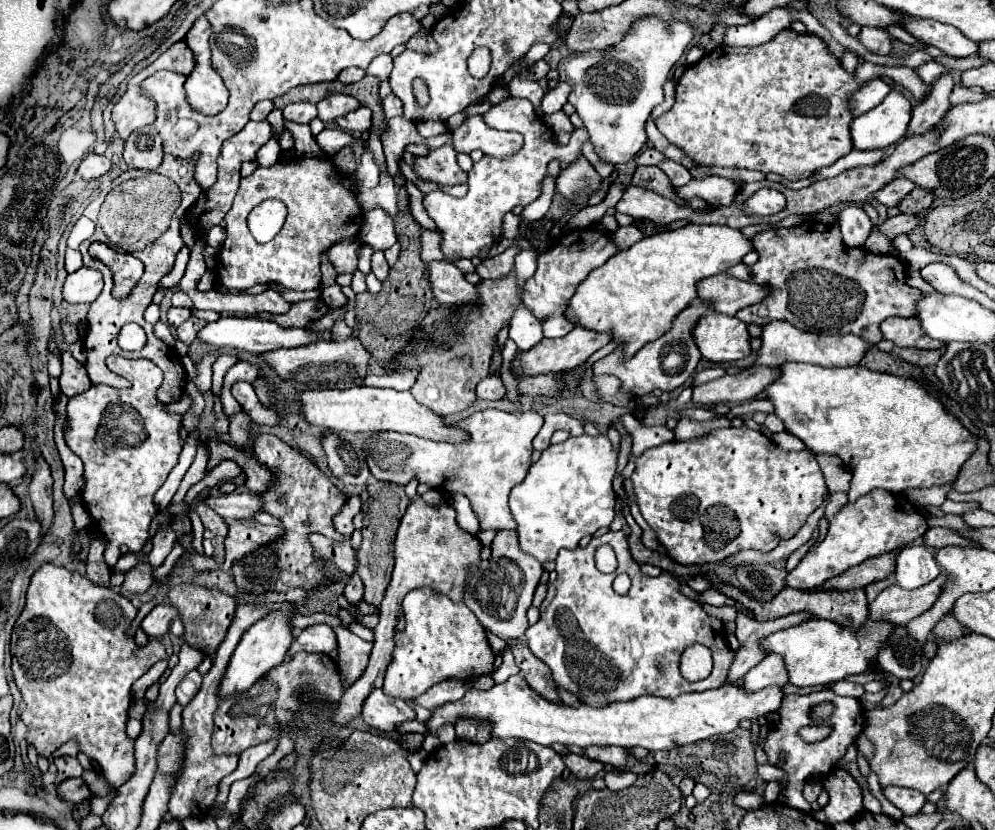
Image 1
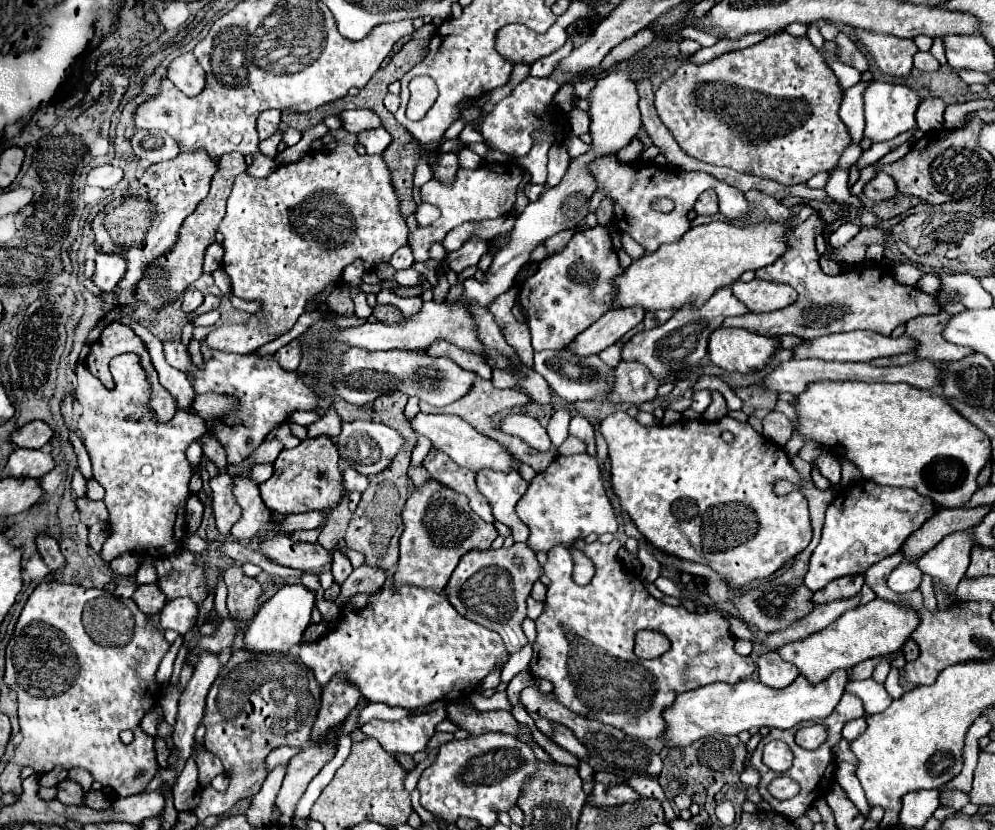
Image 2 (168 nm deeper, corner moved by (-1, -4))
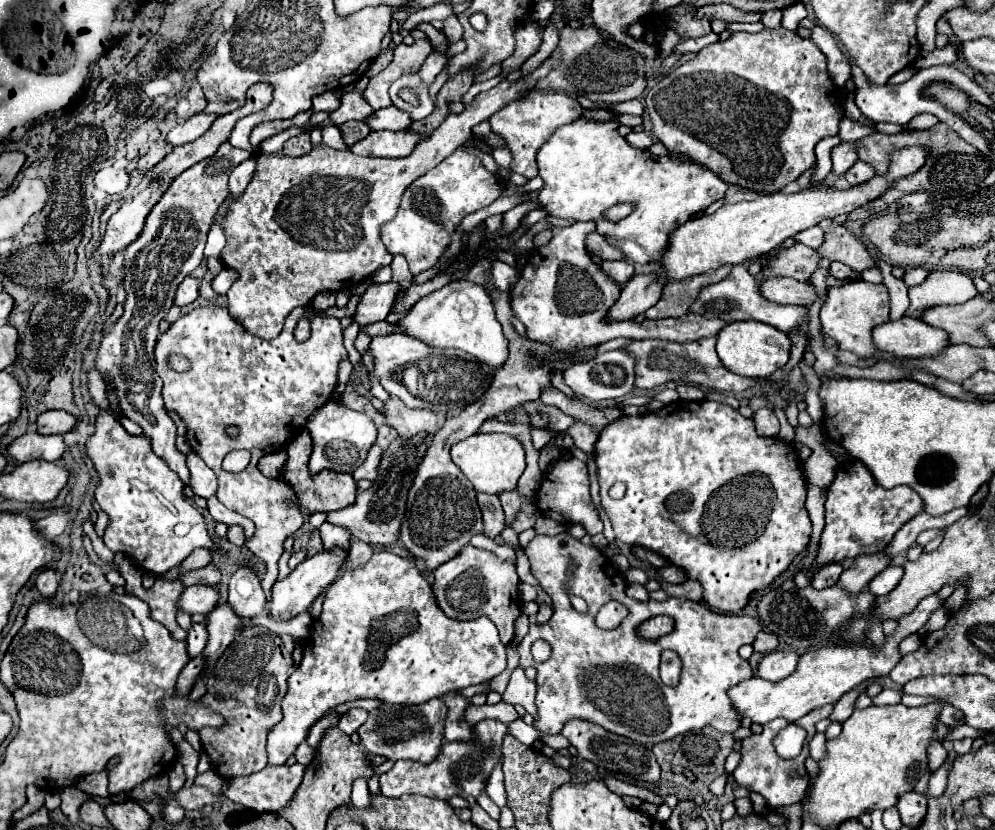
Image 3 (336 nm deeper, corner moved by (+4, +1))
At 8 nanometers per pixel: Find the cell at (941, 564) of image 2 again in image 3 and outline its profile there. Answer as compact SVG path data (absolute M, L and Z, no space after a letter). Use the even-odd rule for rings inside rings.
M928 596L924 598L916 608L914 612L910 612L908 616L902 616L898 620L898 628L892 636L886 636L884 640L884 646L880 650L876 650L874 646L866 646L866 644L860 644L860 642L846 642L846 644L834 644L834 646L822 646L818 650L810 650L806 654L800 656L800 662L798 662L798 668L794 674L790 674L788 678L772 684L772 682L766 682L758 676L752 676L750 680L730 688L730 698L732 698L732 704L736 706L736 710L750 718L752 722L756 724L766 724L774 718L786 718L788 722L794 722L798 718L802 718L804 714L808 714L812 708L820 708L824 704L834 704L838 702L838 698L860 686L862 682L866 680L880 680L884 676L890 674L890 670L902 660L902 654L898 650L900 642L906 638L906 634L914 634L918 632L928 616L940 606L940 600L938 596Z

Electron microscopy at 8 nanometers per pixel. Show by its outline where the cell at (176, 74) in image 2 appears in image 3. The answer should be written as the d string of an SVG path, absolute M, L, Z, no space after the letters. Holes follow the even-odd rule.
M194 82L192 88L190 88L190 92L178 100L178 106L176 106L176 116L178 116L178 120L180 120L180 122L186 122L186 120L190 120L192 116L200 114L200 112L204 110L204 104L206 104L206 96L204 96L200 84Z

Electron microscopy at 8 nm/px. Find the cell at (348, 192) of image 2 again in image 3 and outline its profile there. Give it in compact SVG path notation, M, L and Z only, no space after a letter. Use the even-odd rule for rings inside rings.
M552 56L550 60L544 60L542 66L538 66L528 78L520 78L514 84L502 80L492 90L480 92L470 106L466 106L460 114L450 114L448 120L444 120L444 124L432 132L430 140L422 142L406 158L364 158L352 154L350 150L338 152L328 146L312 148L310 154L298 158L282 154L260 154L256 160L256 172L244 194L238 200L230 202L220 218L216 216L216 224L226 234L226 248L222 252L224 266L240 274L226 294L230 314L246 328L246 332L268 340L280 334L284 320L294 308L310 304L318 292L346 290L350 284L358 284L370 278L378 268L390 266L392 254L384 248L378 230L384 222L394 218L400 198L410 182L414 182L418 176L460 148L472 134L472 126L488 120L504 104L518 100L518 94L522 90L532 90L536 80L546 76L556 66L556 62L558 60Z

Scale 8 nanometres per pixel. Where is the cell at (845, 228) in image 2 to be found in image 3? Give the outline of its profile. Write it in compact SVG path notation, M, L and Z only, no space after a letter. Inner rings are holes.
M812 226L812 228L806 228L804 232L800 232L794 240L802 242L802 244L806 244L810 248L818 248L822 244L822 240L824 240L824 234L822 234L822 230L818 226Z

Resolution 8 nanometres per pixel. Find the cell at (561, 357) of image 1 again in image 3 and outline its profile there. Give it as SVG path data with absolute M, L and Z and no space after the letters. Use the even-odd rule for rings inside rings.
M656 272L632 276L622 286L622 294L620 294L618 302L610 308L608 318L610 320L628 320L628 318L636 318L638 314L646 312L660 300L662 288L666 286L666 282L668 280L664 280L664 284L660 284L660 280L656 280Z

